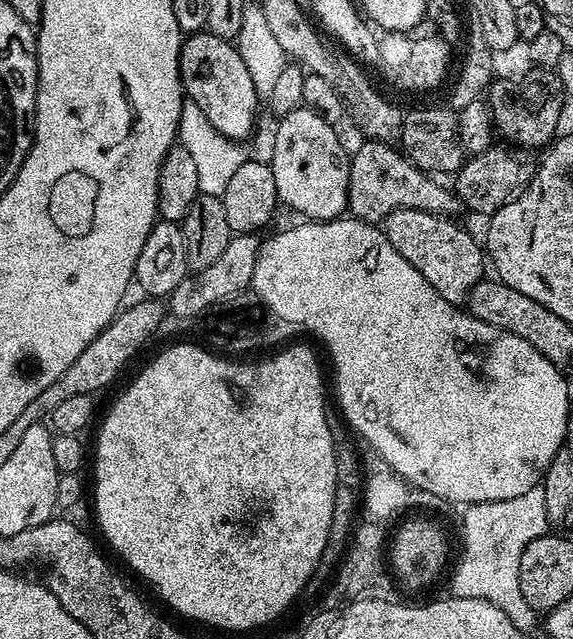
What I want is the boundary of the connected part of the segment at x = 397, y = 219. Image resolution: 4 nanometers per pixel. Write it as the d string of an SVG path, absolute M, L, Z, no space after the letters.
M398 207L385 220L385 234L393 249L397 249L397 253L401 253L401 257L405 257L405 261L433 285L437 294L445 297L445 301L459 305L466 300L471 287L484 278L485 255L480 244L479 247L475 244L474 237L451 221L447 217L430 215L428 211Z

